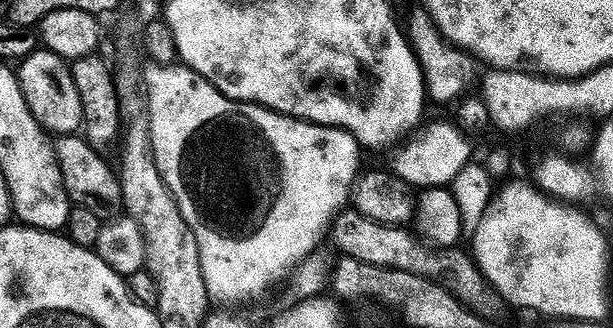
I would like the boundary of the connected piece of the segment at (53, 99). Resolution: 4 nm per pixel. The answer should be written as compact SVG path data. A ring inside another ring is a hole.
M40 48L20 62L17 74L30 113L44 132L57 137L74 136L82 128L83 107L79 91L75 87L70 64L64 58Z

